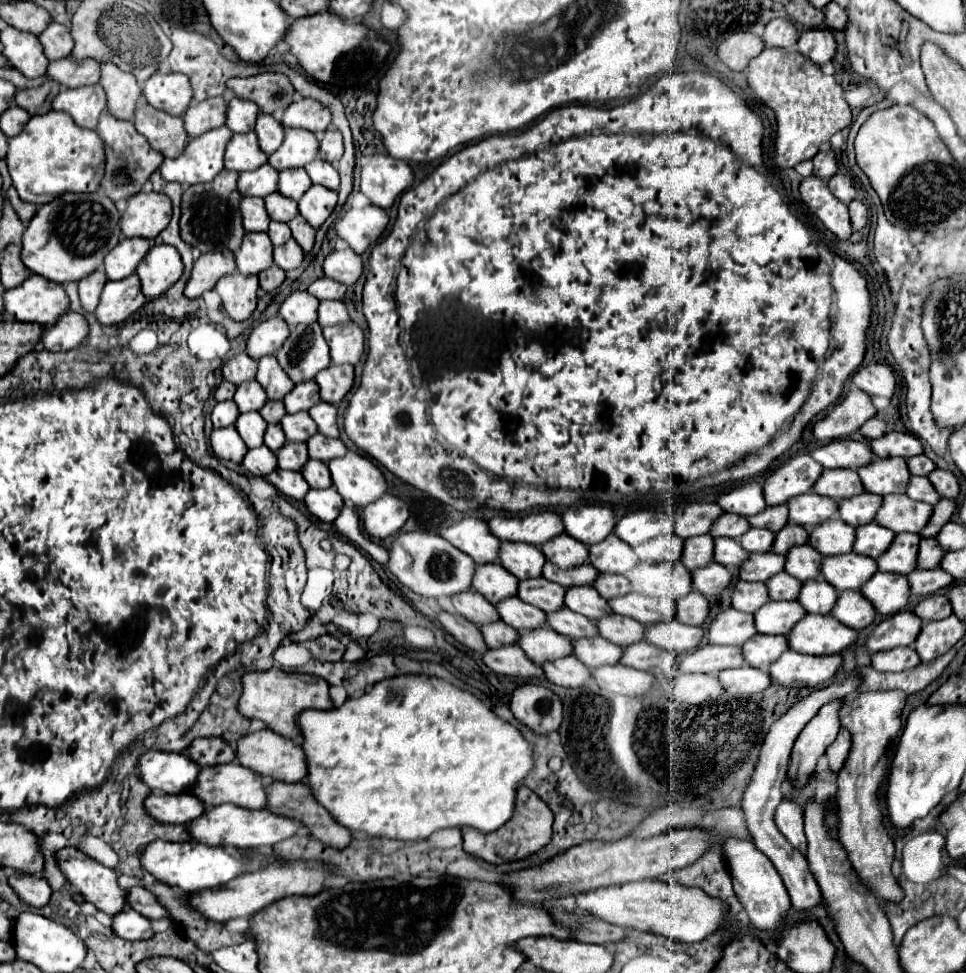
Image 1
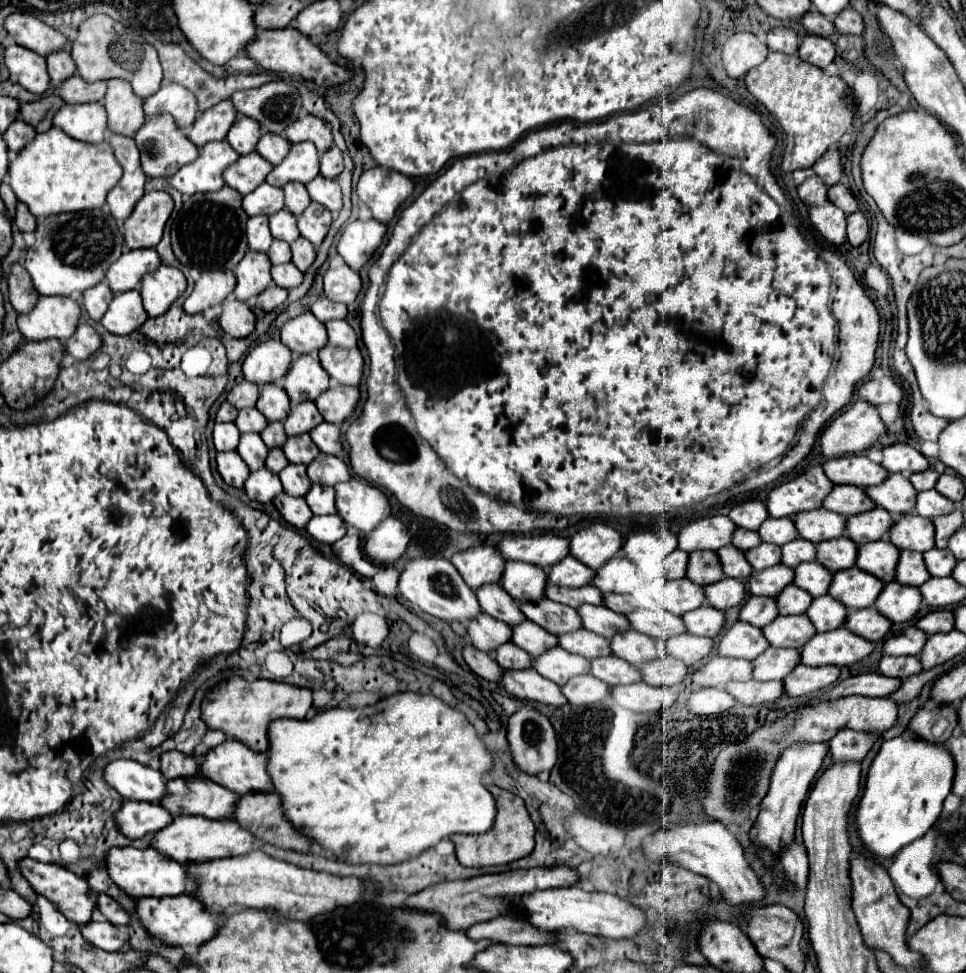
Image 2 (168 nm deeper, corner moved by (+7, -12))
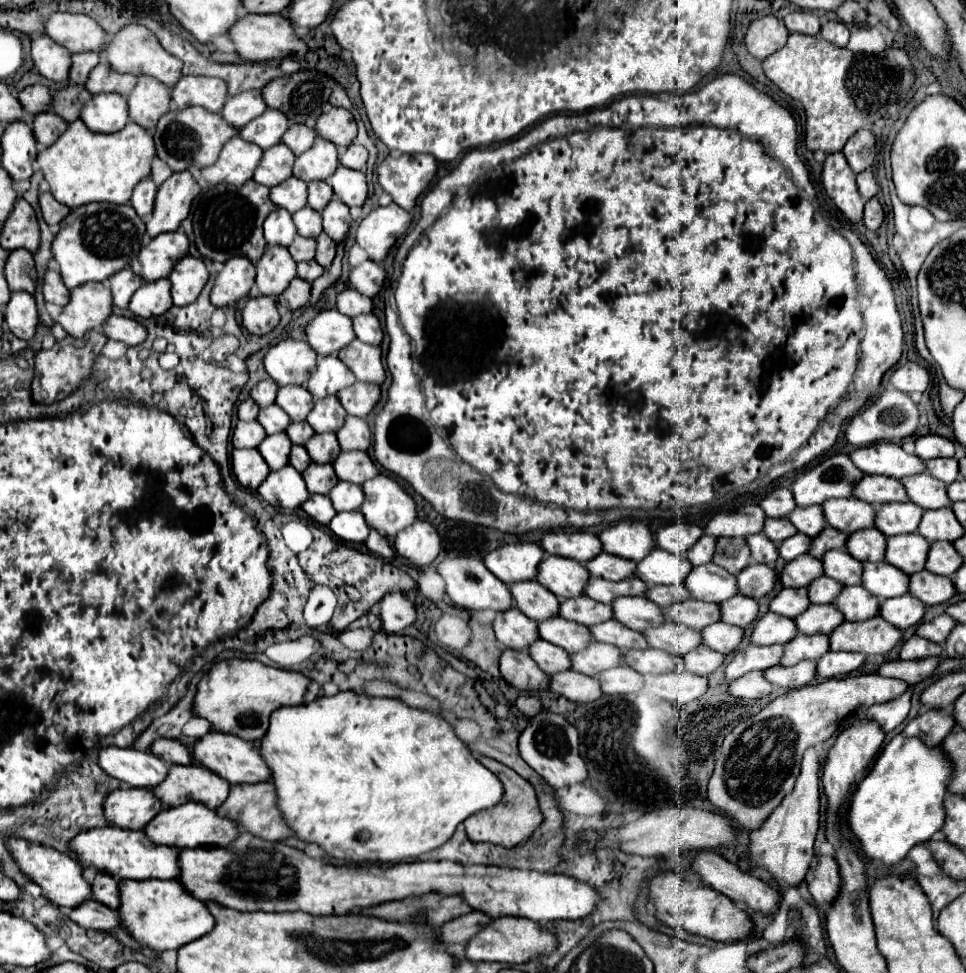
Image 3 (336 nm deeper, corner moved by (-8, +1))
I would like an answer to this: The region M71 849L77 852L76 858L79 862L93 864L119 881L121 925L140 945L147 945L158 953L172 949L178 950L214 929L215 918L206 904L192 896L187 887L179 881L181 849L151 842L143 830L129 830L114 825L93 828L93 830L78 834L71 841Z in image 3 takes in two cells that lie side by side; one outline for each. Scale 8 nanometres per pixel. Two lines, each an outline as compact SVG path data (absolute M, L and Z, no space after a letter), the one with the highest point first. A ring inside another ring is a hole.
M114 825L93 828L74 837L71 841L71 849L77 852L76 858L79 862L97 866L99 870L110 873L116 881L180 878L181 849L151 842L143 830L129 830Z
M179 879L175 880L123 880L119 881L120 886L120 909L121 925L124 929L127 929L128 933L134 937L140 945L147 945L149 948L158 953L165 952L167 950L178 950L193 942L197 938L201 938L208 932L214 929L215 918L212 913L206 907L204 902L197 900L195 896L192 896L187 887L184 887L180 883Z

